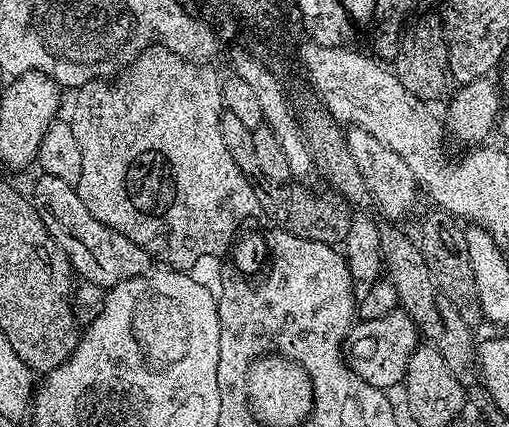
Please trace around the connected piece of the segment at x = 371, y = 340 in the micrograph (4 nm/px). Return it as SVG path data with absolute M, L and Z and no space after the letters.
M394 310L383 318L354 323L343 345L345 363L355 374L359 374L359 378L363 378L363 382L388 390L404 381L418 343L416 322L404 310Z

